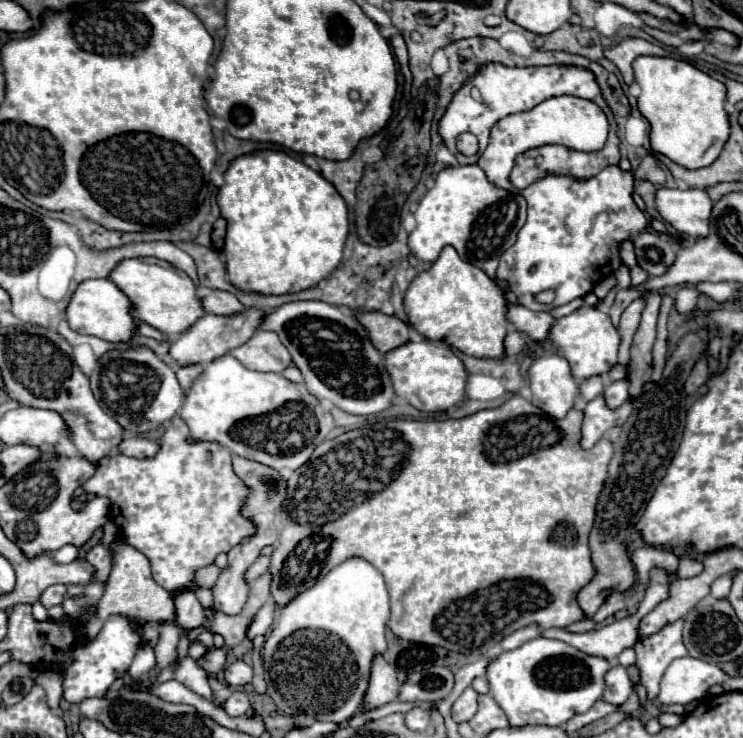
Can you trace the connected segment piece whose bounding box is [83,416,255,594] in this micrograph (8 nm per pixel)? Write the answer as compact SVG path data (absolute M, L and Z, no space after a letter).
M175 416L161 438L161 450L155 458L137 460L119 452L103 456L97 464L97 472L83 484L87 494L105 496L111 500L111 520L121 528L127 544L143 552L153 570L153 580L169 590L193 590L193 572L209 566L217 554L229 552L243 538L255 534L255 524L241 516L241 508L249 494L249 488L235 476L231 468L231 452L217 442L189 444L187 424Z

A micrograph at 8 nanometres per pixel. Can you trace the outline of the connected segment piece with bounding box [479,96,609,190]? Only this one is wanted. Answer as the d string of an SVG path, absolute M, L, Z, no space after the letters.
M577 96L549 98L527 112L519 112L519 114L501 118L491 128L489 146L481 154L479 166L485 170L491 184L495 184L497 188L515 190L509 180L509 174L511 174L515 158L519 154L523 154L529 148L543 146L543 144L571 146L571 150L599 150L599 148L603 148L603 144L607 140L607 130L609 130L607 118L597 104L577 98Z

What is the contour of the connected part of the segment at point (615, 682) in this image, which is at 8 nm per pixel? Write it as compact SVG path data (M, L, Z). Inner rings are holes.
M615 664L605 676L603 700L611 704L623 704L631 692L633 692L633 686L627 676L627 668L623 668L621 664Z

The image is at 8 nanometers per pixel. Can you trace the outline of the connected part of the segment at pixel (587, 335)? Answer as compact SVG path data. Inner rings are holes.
M593 306L587 308L579 308L575 312L571 312L569 316L559 318L553 326L551 332L547 334L547 338L543 342L535 342L535 340L527 340L525 348L529 348L529 354L539 354L539 352L553 352L563 356L569 364L571 364L571 374L577 380L595 376L595 374L605 374L609 372L609 368L613 364L617 364L617 350L619 350L619 332L617 328L611 324L611 318Z

